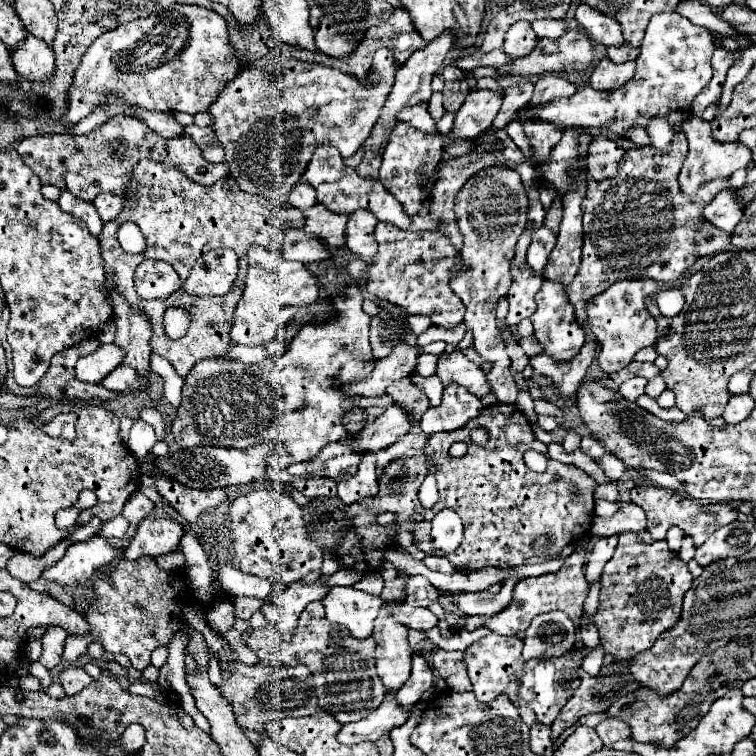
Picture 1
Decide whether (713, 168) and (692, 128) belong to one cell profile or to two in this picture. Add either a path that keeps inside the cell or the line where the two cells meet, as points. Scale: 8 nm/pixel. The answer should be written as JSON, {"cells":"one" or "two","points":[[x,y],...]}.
{"cells":"one","points":[[706,150],[698,143]]}

